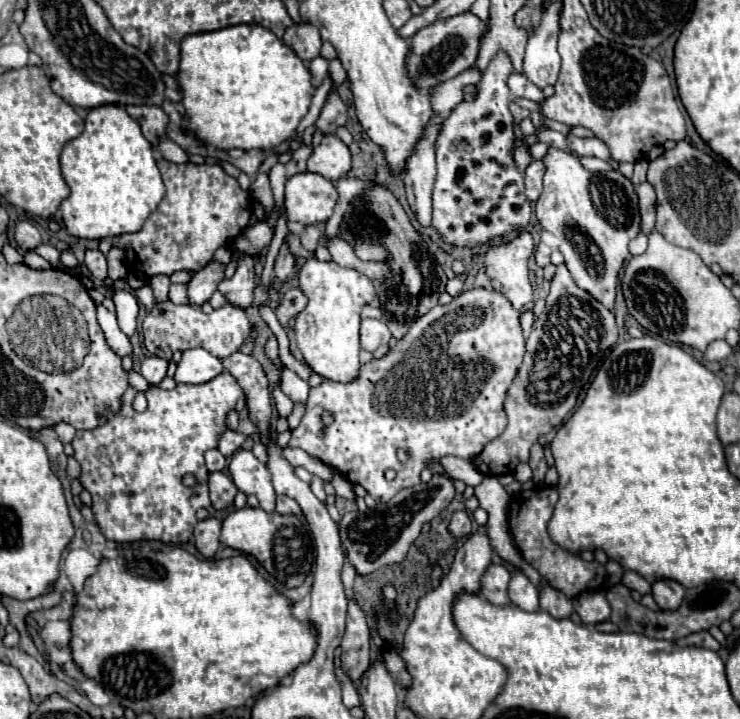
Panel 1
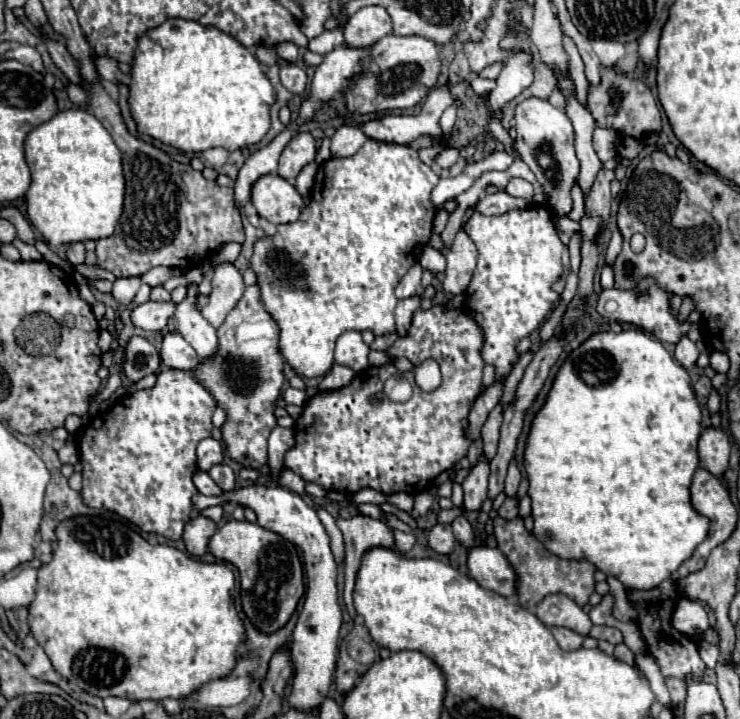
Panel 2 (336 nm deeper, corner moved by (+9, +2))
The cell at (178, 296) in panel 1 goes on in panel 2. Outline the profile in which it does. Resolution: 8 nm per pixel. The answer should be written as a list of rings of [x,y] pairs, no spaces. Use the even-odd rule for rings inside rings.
[[[152,267],[140,279],[142,279],[142,283],[148,283],[150,287],[156,287],[156,285],[162,285],[166,279],[170,279],[172,275],[174,275],[174,271],[170,267]]]

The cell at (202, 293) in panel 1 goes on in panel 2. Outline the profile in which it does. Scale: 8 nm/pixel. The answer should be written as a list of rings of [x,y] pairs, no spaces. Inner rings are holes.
[[[146,301],[142,305],[132,307],[130,319],[138,329],[144,331],[162,331],[168,325],[168,319],[174,313],[174,303],[154,303]]]

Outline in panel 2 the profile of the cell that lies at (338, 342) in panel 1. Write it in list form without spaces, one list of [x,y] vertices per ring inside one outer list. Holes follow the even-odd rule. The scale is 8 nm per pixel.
[[[368,139],[362,145],[362,149],[358,153],[354,153],[352,157],[344,157],[344,159],[330,157],[328,161],[324,161],[318,167],[316,181],[314,181],[312,195],[310,195],[310,203],[306,207],[302,207],[300,219],[294,223],[278,225],[274,235],[264,235],[262,239],[258,239],[254,243],[254,253],[250,257],[250,269],[256,273],[256,285],[260,287],[260,301],[264,305],[264,309],[272,315],[272,319],[280,327],[280,353],[282,353],[282,357],[292,365],[292,369],[300,377],[324,377],[334,365],[334,343],[346,331],[358,331],[358,333],[372,331],[372,333],[376,333],[376,337],[396,331],[394,307],[396,307],[398,299],[394,295],[394,287],[400,283],[400,279],[406,275],[406,271],[414,263],[418,263],[422,249],[430,241],[432,221],[436,215],[436,207],[430,201],[430,191],[436,187],[436,183],[438,183],[438,175],[418,159],[418,153],[412,147]]]

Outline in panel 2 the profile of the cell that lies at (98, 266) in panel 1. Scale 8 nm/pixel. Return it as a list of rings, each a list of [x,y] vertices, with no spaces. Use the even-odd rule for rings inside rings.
[[[70,243],[68,251],[66,251],[66,259],[72,263],[72,265],[82,265],[84,263],[84,243]]]

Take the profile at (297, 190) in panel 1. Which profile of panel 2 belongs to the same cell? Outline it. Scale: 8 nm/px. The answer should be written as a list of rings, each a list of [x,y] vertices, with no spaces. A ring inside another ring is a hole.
[[[276,173],[264,175],[252,185],[252,203],[258,215],[274,225],[294,223],[304,205],[294,185]]]

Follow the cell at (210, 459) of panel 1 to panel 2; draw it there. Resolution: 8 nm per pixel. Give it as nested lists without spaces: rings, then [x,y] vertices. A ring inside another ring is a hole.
[[[196,471],[194,473],[194,485],[202,495],[222,495],[224,491],[210,479],[206,471]]]

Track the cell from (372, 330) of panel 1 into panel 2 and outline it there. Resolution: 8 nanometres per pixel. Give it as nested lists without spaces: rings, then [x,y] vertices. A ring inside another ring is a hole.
[[[348,331],[348,333],[342,333],[336,341],[334,363],[350,367],[352,371],[360,373],[362,369],[368,367],[368,353],[370,353],[370,347],[362,341],[362,335],[358,331]]]

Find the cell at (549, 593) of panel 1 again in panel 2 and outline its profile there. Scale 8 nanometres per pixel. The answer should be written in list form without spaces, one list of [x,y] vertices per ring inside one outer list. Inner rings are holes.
[[[554,627],[552,635],[554,635],[554,639],[558,641],[558,645],[564,651],[576,651],[576,649],[582,647],[582,641],[584,641],[582,635],[578,635],[578,633],[570,631],[570,629],[564,629],[564,627]]]

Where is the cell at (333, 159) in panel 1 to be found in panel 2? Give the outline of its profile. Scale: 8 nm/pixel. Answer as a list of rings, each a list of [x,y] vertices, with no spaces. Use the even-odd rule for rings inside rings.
[[[298,133],[288,141],[284,147],[280,161],[278,161],[278,175],[286,181],[294,181],[294,177],[300,173],[300,169],[314,161],[316,149],[314,149],[314,137],[310,133]]]

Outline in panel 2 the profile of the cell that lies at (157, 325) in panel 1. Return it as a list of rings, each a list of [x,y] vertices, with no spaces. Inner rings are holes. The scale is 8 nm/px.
[[[218,263],[214,267],[210,301],[206,307],[202,307],[202,315],[210,321],[212,327],[220,327],[224,323],[226,315],[240,301],[242,291],[242,273],[232,263]]]

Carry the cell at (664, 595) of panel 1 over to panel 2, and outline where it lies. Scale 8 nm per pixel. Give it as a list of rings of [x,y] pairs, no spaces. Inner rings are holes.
[[[682,597],[676,603],[672,623],[680,633],[684,633],[688,637],[694,637],[694,635],[702,637],[710,629],[710,621],[708,621],[704,607],[698,601],[692,601],[686,597]]]

